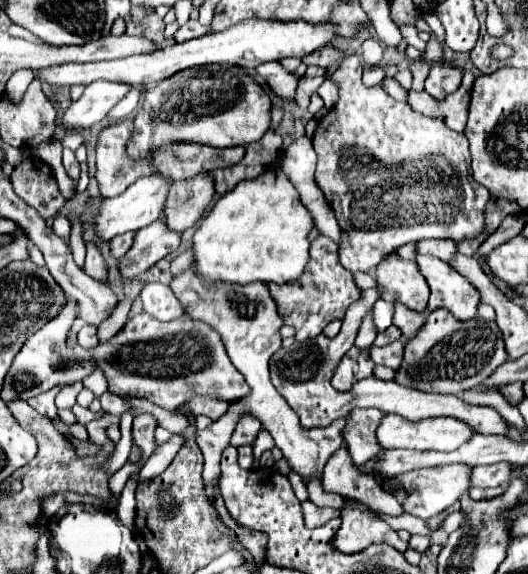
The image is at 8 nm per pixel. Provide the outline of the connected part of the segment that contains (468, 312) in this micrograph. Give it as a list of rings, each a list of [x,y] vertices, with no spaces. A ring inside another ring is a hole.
[[[418,255],[416,263],[432,291],[426,311],[444,307],[460,321],[468,321],[478,315],[480,293],[472,283],[468,283],[468,279],[464,279],[464,275],[434,255]]]

